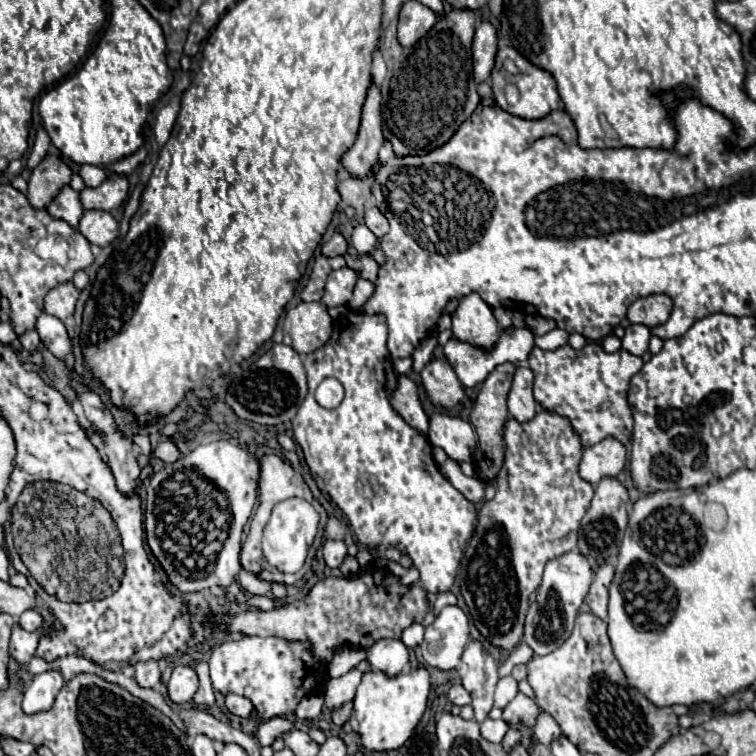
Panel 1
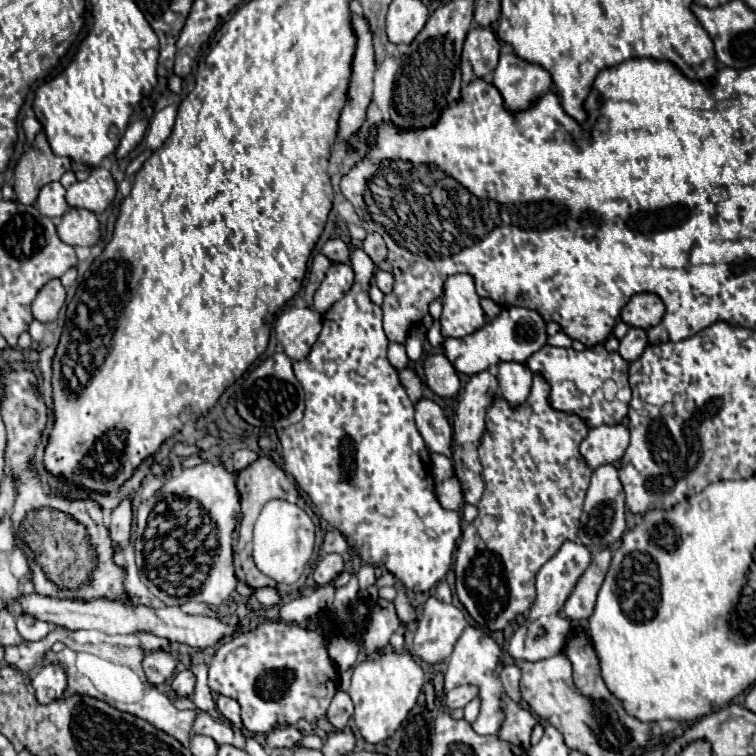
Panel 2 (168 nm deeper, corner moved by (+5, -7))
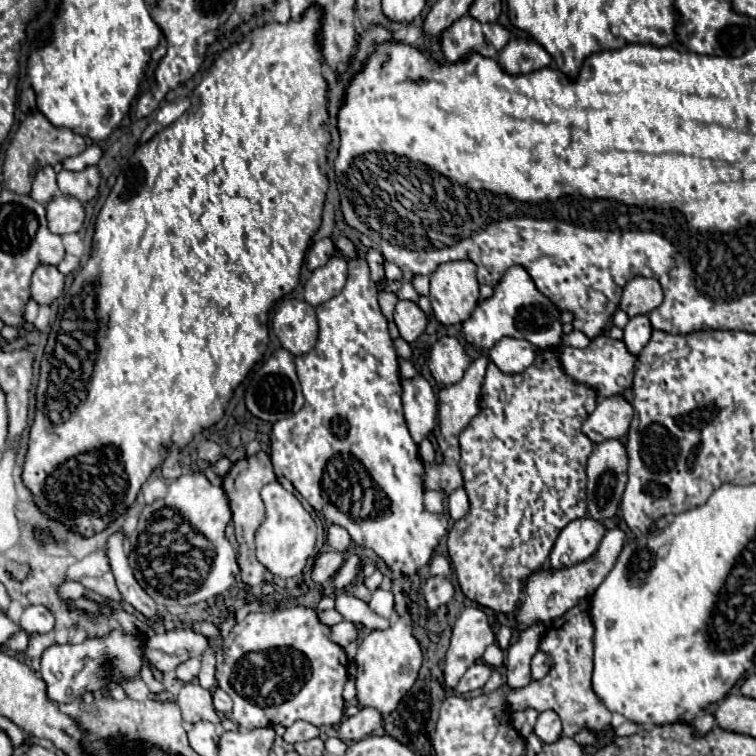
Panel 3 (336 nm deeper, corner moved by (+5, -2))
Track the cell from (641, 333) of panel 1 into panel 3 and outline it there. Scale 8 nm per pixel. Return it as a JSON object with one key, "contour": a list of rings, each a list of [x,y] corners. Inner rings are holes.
{"contour":[[[635,315],[635,317],[629,319],[629,323],[627,323],[627,327],[623,331],[625,331],[623,341],[625,341],[627,349],[631,353],[639,355],[641,349],[645,347],[645,343],[649,341],[653,329],[651,329],[651,323],[649,323],[647,315]]]}

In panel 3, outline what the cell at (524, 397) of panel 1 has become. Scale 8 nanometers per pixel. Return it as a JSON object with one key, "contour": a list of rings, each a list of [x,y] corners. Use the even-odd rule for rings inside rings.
{"contour":[[[505,337],[489,349],[489,359],[505,373],[521,373],[535,359],[535,347],[525,339]]]}

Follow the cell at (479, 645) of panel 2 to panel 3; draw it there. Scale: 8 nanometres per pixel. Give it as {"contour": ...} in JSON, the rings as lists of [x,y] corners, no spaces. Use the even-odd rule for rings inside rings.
{"contour":[[[465,607],[457,615],[457,621],[453,625],[451,647],[447,651],[447,661],[445,661],[445,683],[455,689],[457,683],[459,683],[459,679],[467,671],[467,667],[471,667],[477,659],[481,659],[485,647],[491,645],[491,643],[495,643],[495,635],[493,635],[493,629],[487,623],[487,615],[479,607]]]}

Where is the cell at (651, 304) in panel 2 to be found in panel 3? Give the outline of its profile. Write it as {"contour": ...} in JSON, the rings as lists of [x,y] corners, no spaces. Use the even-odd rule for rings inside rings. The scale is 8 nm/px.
{"contour":[[[633,277],[625,287],[619,307],[629,315],[647,315],[663,303],[663,289],[657,279]]]}

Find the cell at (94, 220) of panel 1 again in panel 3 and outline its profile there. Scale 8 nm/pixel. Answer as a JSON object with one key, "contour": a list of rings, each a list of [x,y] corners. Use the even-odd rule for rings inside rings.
{"contour":[[[55,195],[45,209],[47,209],[49,229],[57,235],[75,233],[83,225],[83,219],[85,219],[83,205],[71,195]]]}

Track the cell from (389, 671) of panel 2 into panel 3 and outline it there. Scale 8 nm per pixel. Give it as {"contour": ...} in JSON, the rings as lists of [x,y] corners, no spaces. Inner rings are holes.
{"contour":[[[405,611],[397,617],[395,623],[391,623],[387,629],[375,629],[367,637],[361,639],[357,657],[355,657],[359,669],[357,669],[357,701],[361,707],[375,707],[383,717],[387,717],[401,697],[413,687],[423,653],[413,637],[413,625],[411,625],[411,613]]]}

